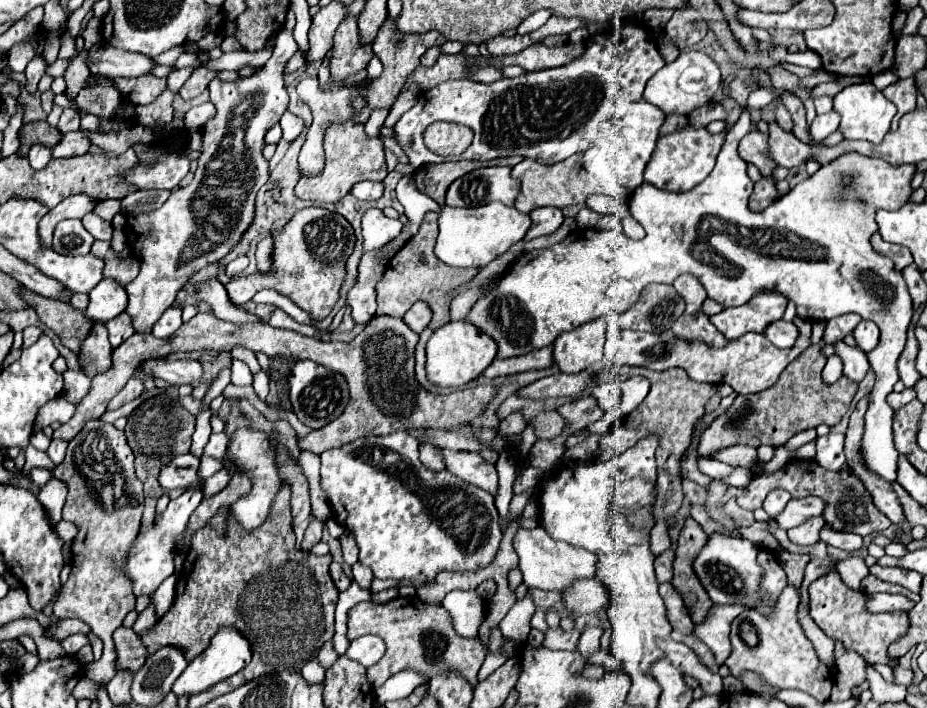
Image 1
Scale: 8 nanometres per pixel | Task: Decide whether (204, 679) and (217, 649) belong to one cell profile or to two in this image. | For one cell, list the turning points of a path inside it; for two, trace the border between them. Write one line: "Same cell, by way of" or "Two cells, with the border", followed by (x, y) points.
Same cell, by way of (210, 664)

